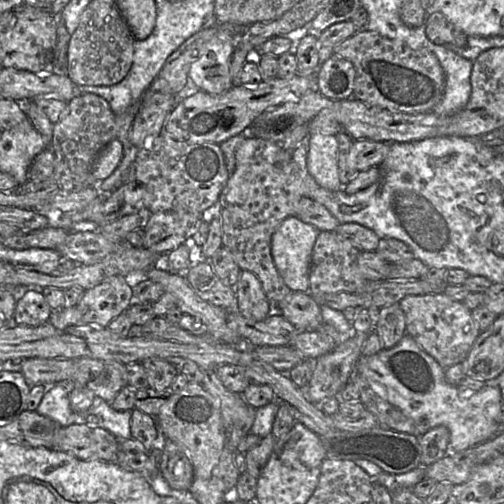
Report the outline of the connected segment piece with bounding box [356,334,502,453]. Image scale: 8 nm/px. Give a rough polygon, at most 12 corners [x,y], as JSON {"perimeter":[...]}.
{"perimeter":[[408,334],[361,356],[378,396],[429,429],[448,453],[498,431],[500,389],[462,393]]}

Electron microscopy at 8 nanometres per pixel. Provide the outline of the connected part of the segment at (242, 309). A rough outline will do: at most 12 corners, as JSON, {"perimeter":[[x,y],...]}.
{"perimeter":[[241,270],[237,311],[260,322],[274,312],[260,280]]}

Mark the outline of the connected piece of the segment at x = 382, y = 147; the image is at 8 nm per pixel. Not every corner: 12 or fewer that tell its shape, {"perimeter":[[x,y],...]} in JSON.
{"perimeter":[[354,140],[348,164],[358,172],[379,167],[389,143]]}

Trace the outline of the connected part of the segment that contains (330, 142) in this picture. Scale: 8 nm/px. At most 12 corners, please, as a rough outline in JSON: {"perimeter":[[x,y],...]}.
{"perimeter":[[309,134],[307,169],[328,191],[339,180],[336,135]]}

